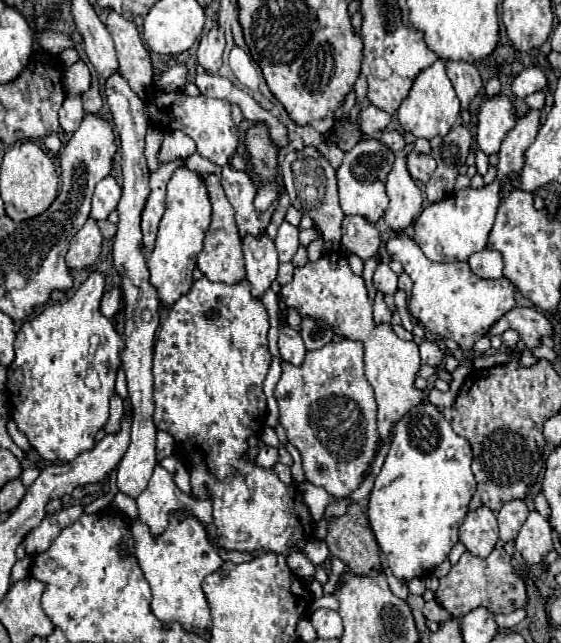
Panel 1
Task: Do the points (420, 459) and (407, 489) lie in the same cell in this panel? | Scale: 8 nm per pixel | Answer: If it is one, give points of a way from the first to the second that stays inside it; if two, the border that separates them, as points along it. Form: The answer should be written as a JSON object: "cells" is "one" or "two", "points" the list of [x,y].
{"cells":"one","points":[[415,474]]}

